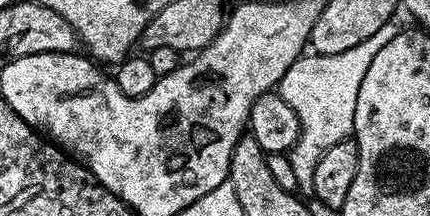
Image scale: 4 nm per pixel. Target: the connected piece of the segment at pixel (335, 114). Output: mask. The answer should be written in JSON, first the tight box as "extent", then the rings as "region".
{"extent":[277,20,401,195],"region":[[[392,20],[381,24],[381,28],[377,28],[369,40],[361,40],[361,44],[357,44],[357,48],[349,48],[349,52],[308,53],[294,62],[280,80],[277,92],[289,104],[289,108],[297,113],[299,121],[298,142],[287,155],[296,174],[300,193],[312,195],[313,175],[320,156],[335,144],[346,141],[354,131],[353,116],[357,108],[357,92],[361,92],[361,80],[365,80],[365,72],[369,72],[373,56],[377,56],[377,52],[381,52],[381,48],[385,48],[385,44],[399,34],[401,26],[397,23]]]}

